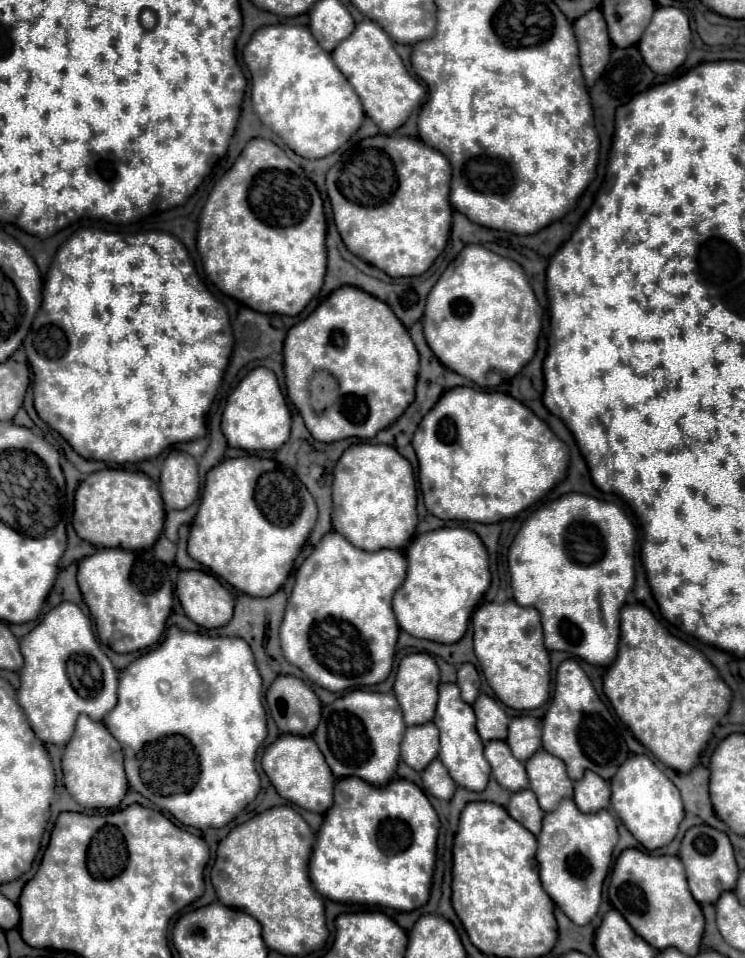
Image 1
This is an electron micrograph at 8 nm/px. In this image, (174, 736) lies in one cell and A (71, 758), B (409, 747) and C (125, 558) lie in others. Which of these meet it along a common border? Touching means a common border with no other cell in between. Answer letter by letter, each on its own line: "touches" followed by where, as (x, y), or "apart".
A: touches (112, 734)
B: apart
C: touches (161, 639)

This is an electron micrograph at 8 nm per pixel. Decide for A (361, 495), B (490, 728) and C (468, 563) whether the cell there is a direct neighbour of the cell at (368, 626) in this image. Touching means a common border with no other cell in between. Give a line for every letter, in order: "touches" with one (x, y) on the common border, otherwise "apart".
A: touches (364, 549)
B: apart
C: touches (397, 589)

